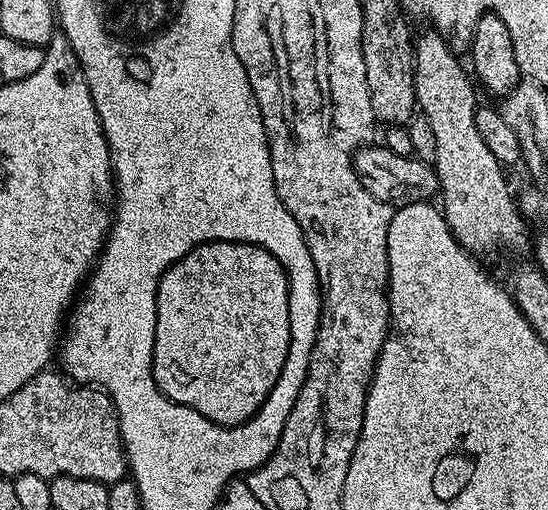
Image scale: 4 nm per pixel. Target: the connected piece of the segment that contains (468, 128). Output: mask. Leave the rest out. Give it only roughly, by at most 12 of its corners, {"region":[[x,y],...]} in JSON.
{"region":[[436,33],[415,43],[439,203],[470,255],[530,224],[479,137],[474,80]]}

